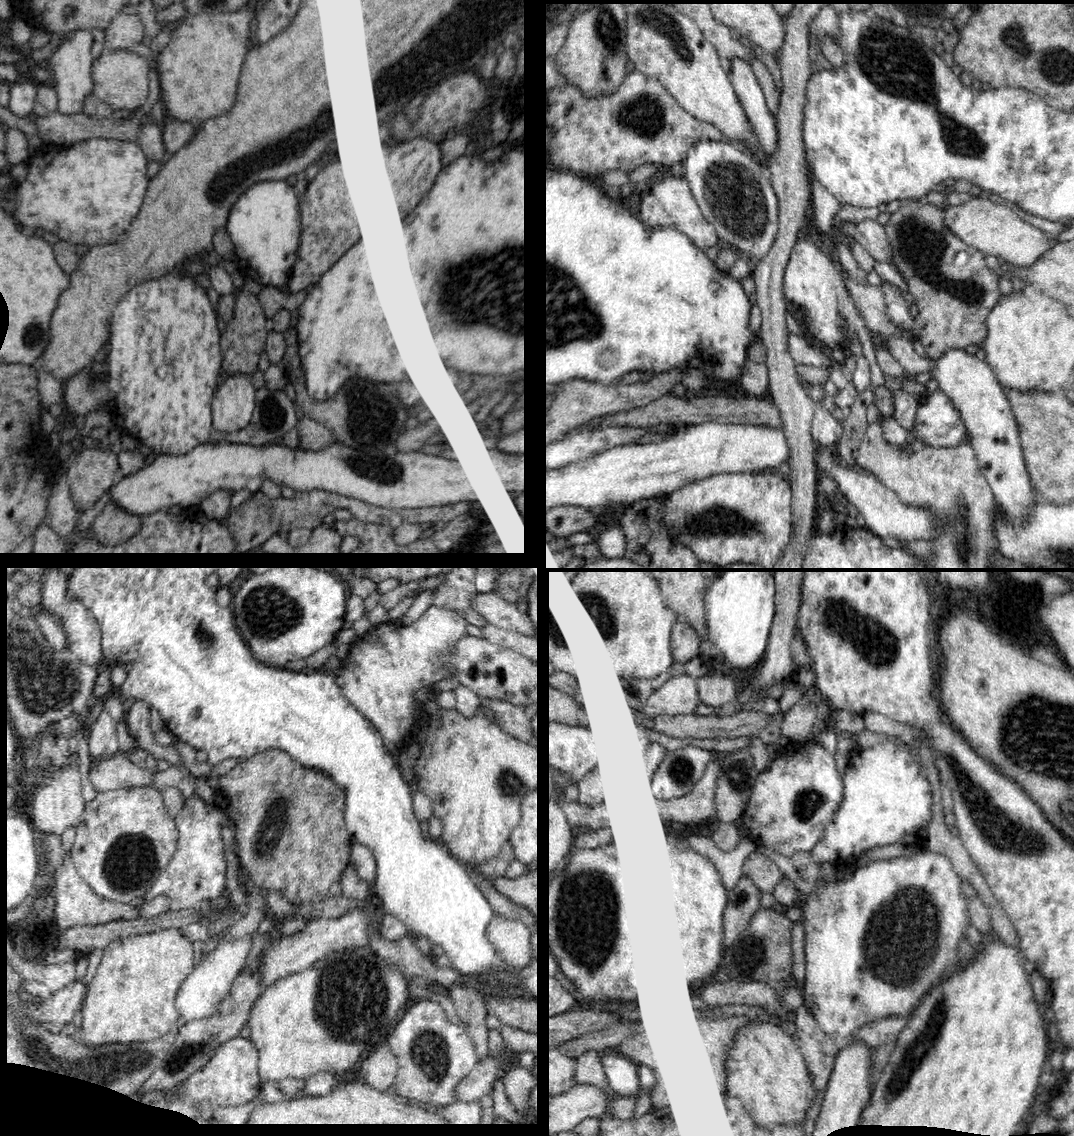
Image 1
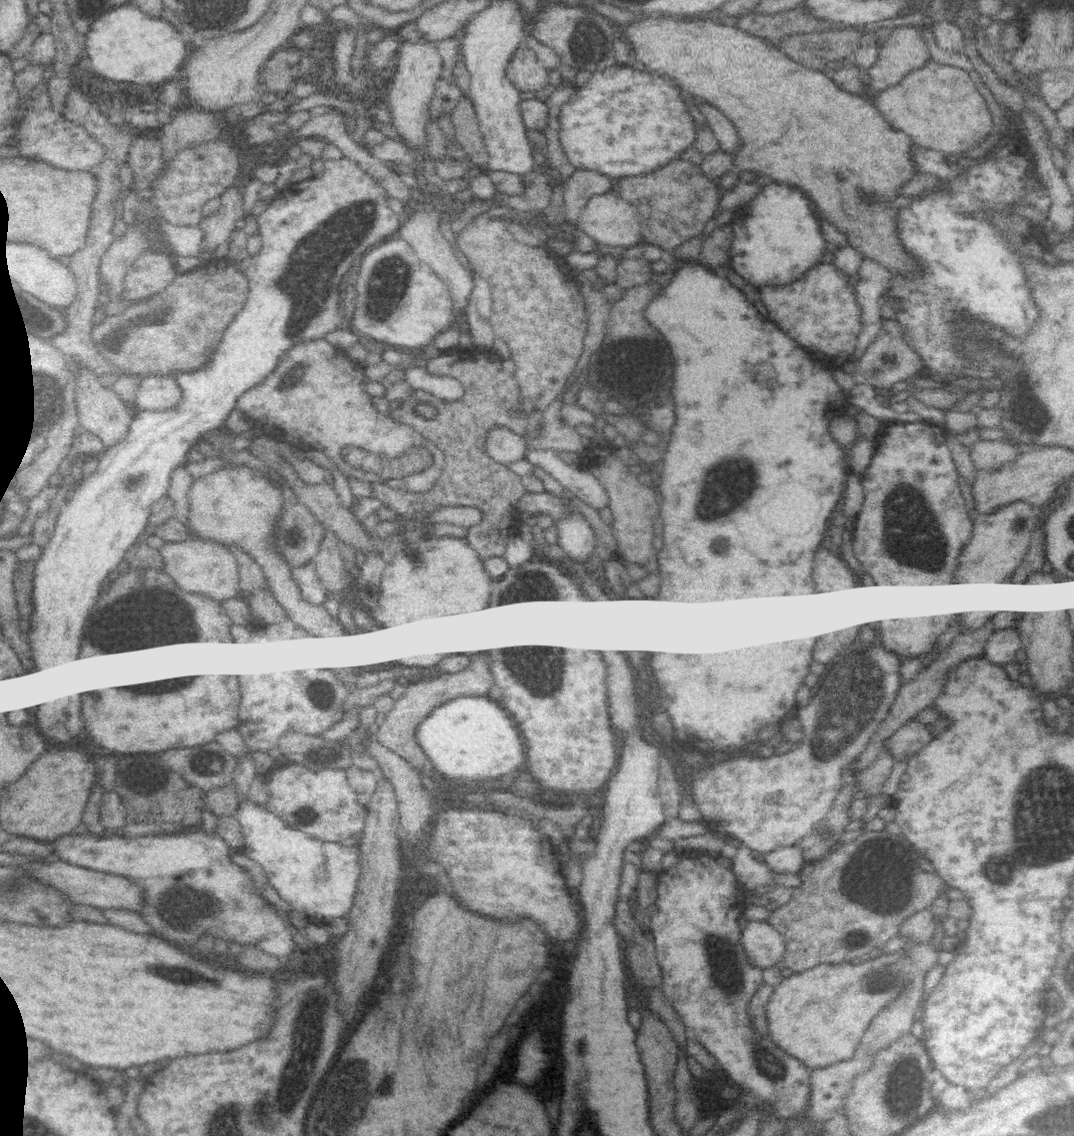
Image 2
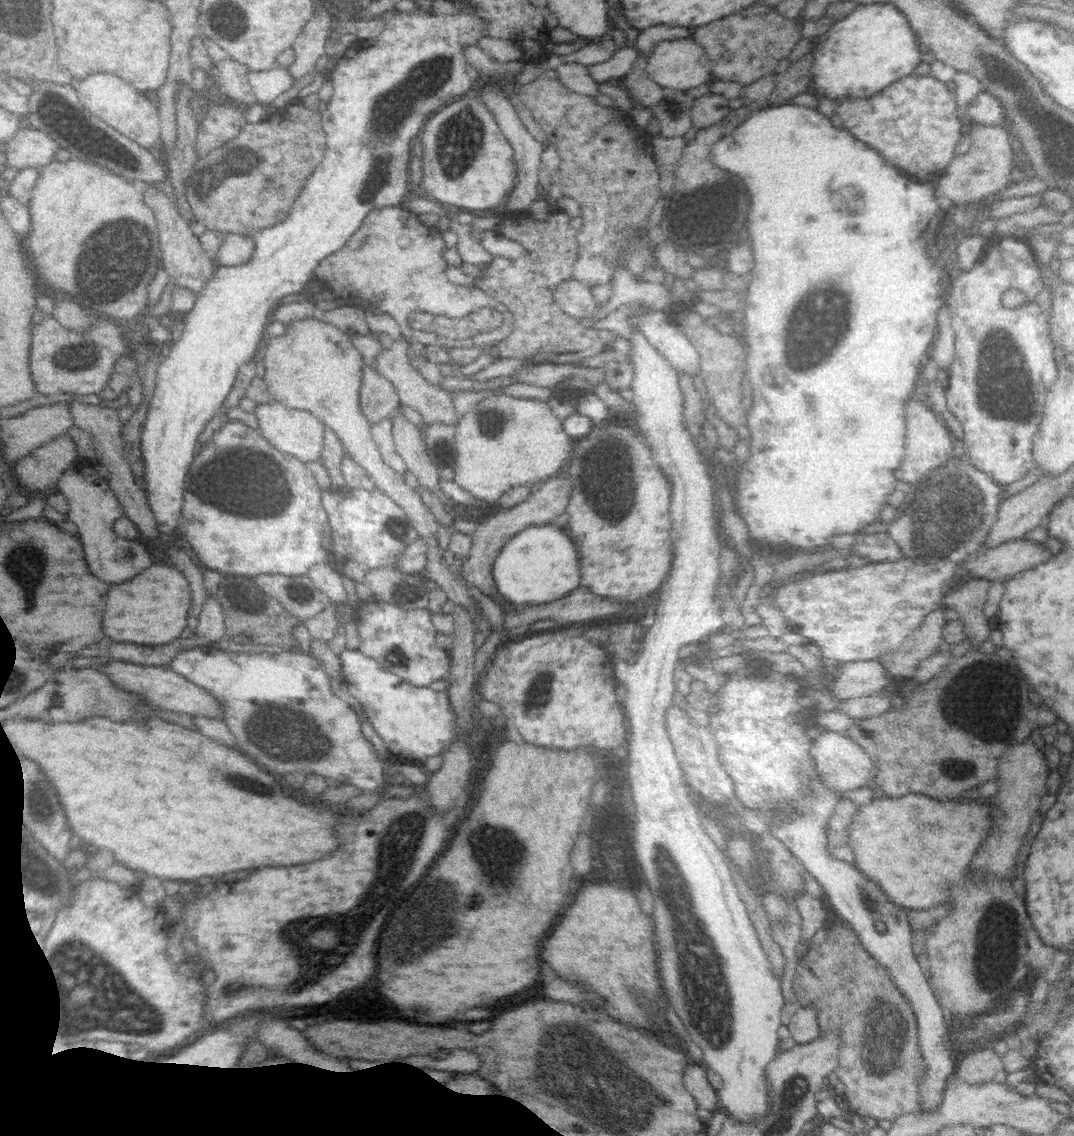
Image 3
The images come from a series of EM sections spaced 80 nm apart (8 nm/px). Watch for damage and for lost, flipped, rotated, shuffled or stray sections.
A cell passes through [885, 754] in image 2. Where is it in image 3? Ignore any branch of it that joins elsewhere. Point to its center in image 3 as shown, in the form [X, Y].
[966, 600]

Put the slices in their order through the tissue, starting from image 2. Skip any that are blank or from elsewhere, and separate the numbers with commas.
2, 3, 1

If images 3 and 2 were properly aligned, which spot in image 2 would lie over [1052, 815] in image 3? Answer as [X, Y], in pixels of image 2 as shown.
[948, 967]

